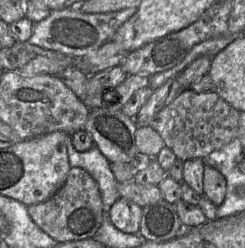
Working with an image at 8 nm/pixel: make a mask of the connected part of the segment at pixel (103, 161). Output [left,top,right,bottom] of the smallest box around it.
[66,135,120,208]

